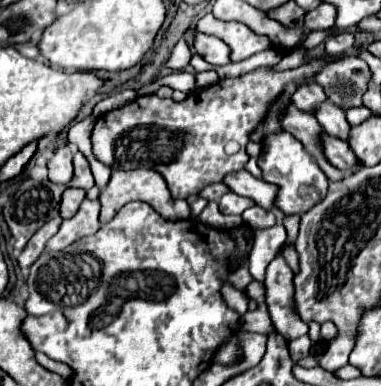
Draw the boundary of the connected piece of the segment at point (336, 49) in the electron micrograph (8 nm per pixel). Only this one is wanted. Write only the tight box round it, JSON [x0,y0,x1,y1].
[326,32,354,56]

